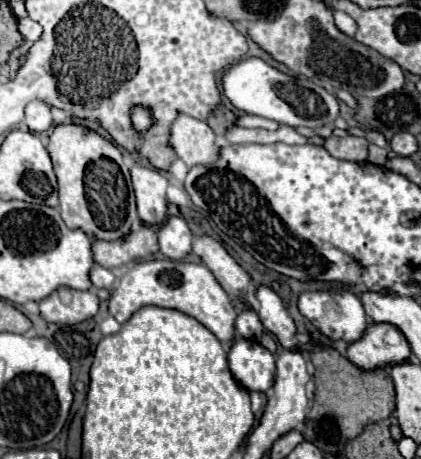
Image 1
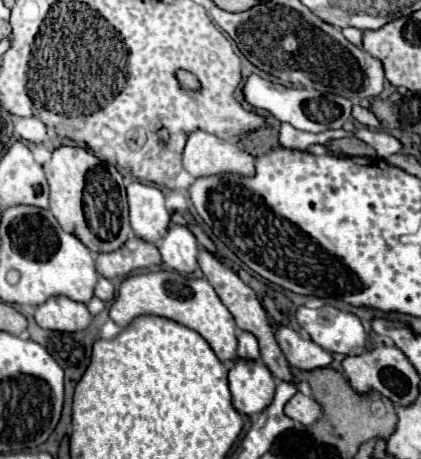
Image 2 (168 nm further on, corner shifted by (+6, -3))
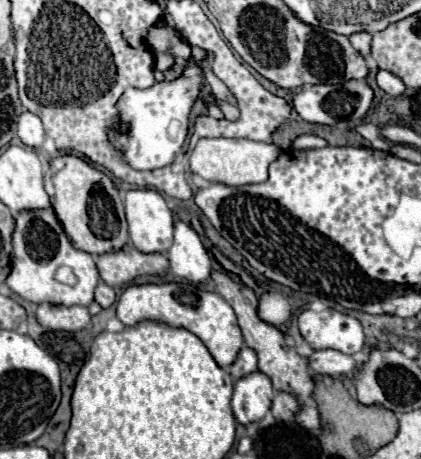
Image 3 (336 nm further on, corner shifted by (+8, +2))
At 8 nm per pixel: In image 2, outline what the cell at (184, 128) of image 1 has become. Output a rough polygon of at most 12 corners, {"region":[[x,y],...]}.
{"region":[[194,131],[184,169],[194,177],[252,177],[256,157],[206,131]]}

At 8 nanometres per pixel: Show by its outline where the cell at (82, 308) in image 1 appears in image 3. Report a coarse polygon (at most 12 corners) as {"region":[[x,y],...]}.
{"region":[[40,304],[36,320],[52,330],[76,332],[90,324],[84,306]]}

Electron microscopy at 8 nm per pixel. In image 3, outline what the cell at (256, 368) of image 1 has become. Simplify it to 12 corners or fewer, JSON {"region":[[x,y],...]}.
{"region":[[262,372],[236,380],[232,412],[250,426],[266,416],[274,388]]}

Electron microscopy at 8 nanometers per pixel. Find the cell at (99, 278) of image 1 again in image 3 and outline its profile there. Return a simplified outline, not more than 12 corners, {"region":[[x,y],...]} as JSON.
{"region":[[106,282],[96,286],[96,302],[108,308],[116,300],[116,292]]}

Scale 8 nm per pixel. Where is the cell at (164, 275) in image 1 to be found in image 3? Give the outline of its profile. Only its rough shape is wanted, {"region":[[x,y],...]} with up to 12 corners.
{"region":[[188,282],[134,284],[116,302],[142,320],[194,332],[218,366],[242,348],[232,306]]}

